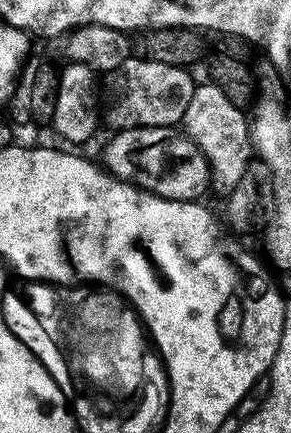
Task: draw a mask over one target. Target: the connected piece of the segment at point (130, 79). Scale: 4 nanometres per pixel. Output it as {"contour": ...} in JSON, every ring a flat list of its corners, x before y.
{"contour":[[132,56,131,58,127,59,123,62,122,65,118,67,118,69,112,71,109,74,108,79,111,79,113,82,113,89,114,93,112,95,112,101,110,103,110,107,106,109,106,123,112,127,111,130,117,131,117,130,128,130,130,128,144,128,144,127,172,127,172,126,179,126,188,115,190,103,193,100,193,95,196,93,196,89,198,86,198,81,194,79,193,72,190,72,185,67,178,67,178,66,172,66,172,65,163,65,162,62,154,62,150,59,145,59,143,57,137,57]]}

